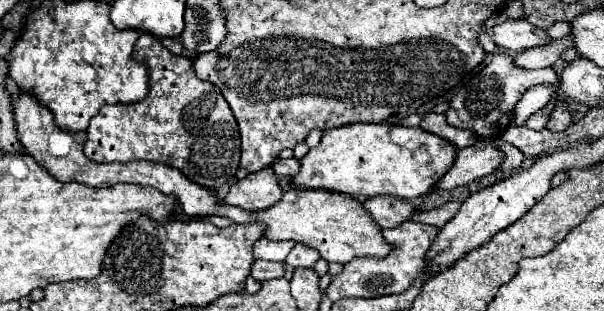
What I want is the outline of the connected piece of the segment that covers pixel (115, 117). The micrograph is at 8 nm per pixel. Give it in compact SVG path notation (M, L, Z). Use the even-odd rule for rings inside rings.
M140 35L136 55L150 69L148 95L132 105L104 107L90 121L84 155L96 163L162 163L180 169L190 181L214 189L234 179L240 163L240 137L236 119L220 89L200 81L192 71L192 61L170 53L154 35Z

